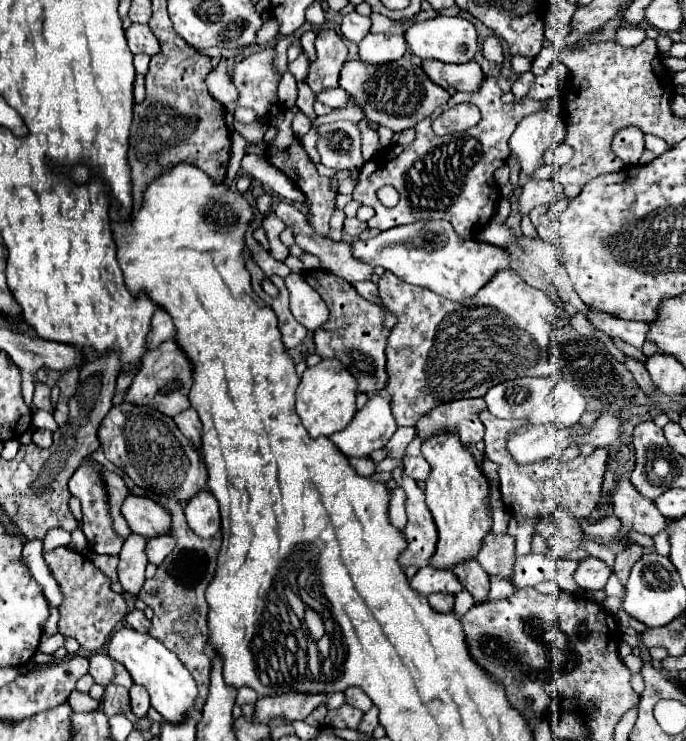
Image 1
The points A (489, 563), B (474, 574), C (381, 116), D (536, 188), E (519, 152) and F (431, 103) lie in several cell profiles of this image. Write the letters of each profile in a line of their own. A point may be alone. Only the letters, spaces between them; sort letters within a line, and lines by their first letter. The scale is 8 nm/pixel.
A
B
C F
D
E

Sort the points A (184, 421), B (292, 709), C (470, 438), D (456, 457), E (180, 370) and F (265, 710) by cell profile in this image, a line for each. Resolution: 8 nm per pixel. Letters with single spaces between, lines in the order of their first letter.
A
B F
C
D
E

